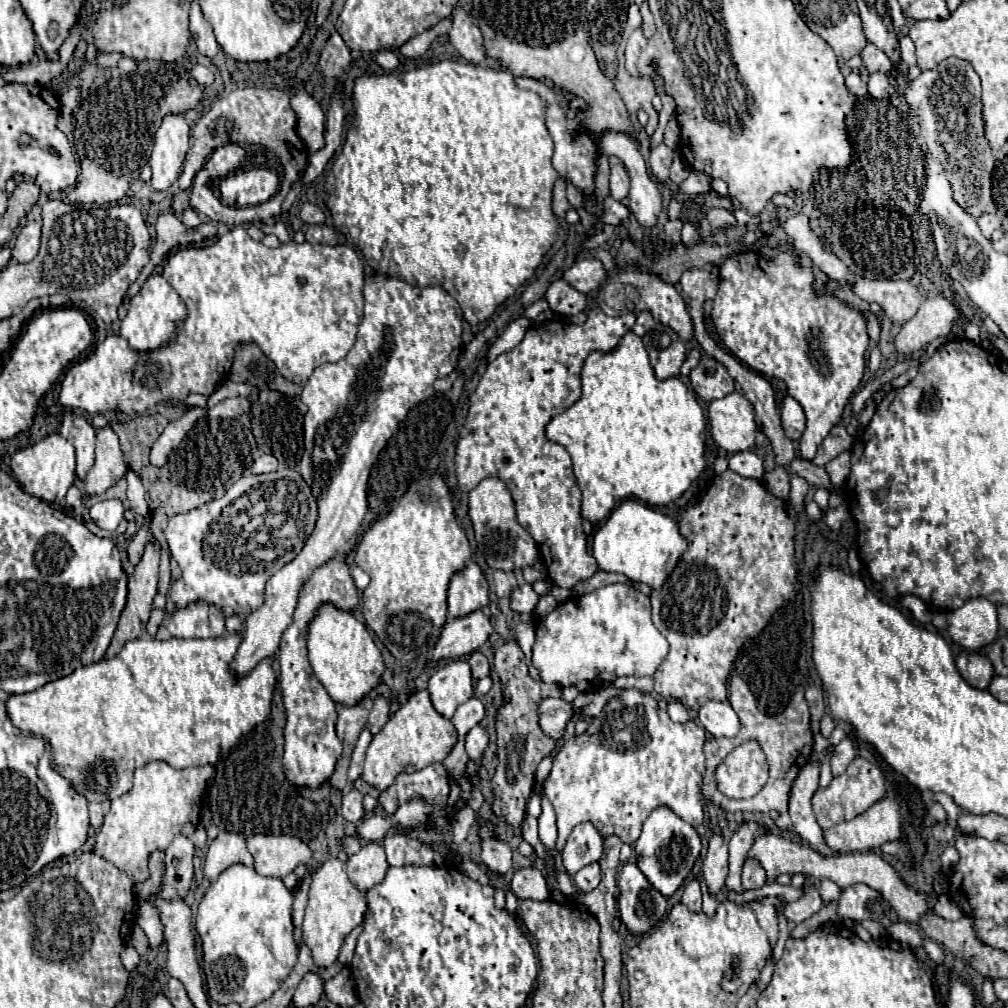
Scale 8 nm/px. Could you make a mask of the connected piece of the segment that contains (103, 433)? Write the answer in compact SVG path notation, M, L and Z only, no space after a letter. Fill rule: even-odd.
M111 426L97 430L95 464L83 480L85 492L89 496L103 494L117 480L121 480L125 476L125 472L127 472L127 464L123 462L123 452L119 448L117 434L111 430Z

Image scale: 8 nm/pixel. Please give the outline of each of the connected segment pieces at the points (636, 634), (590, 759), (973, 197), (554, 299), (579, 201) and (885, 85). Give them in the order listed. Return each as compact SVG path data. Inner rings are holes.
M609 584L583 596L569 598L537 624L533 664L539 668L543 682L575 686L581 692L597 692L605 684L611 684L615 678L621 676L651 676L661 664L661 660L667 656L667 652L669 644L665 636L651 622L649 598L643 592L625 584Z
M635 688L621 690L621 694L607 702L603 716L593 718L587 732L563 744L553 760L553 770L543 784L543 794L551 800L559 824L559 848L565 846L569 832L581 824L591 822L601 836L619 836L625 844L633 844L643 828L643 822L657 806L671 808L687 824L703 824L703 804L699 798L699 784L703 776L703 744L705 730L695 722L675 724L665 710L657 708L651 694Z
M949 58L941 62L937 70L925 70L919 78L911 80L905 96L909 106L917 110L915 114L919 120L919 136L947 172L955 200L975 218L981 216L987 208L993 208L991 172L995 158L991 156L989 142L983 136L981 84L971 64Z
M555 280L547 294L545 294L545 300L549 302L549 308L557 314L563 314L563 316L573 316L573 314L579 314L583 312L583 308L587 306L587 300L581 292L573 290L565 280Z
M567 180L567 200L573 208L581 208L583 206L583 194L579 188L575 188L569 180Z
M883 72L871 74L867 84L869 84L869 94L871 94L873 98L883 100L883 98L889 98L889 96L893 94L893 88L891 88L891 84L889 84L889 80L887 80L887 76L885 76Z

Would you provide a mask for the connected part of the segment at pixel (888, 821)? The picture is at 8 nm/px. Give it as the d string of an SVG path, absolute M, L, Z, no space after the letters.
M883 798L879 802L875 802L867 812L855 816L853 820L849 822L841 822L833 828L827 828L823 830L823 840L825 844L835 852L839 850L839 854L847 854L847 852L867 852L867 850L873 850L873 848L879 848L881 844L885 842L891 842L891 840L897 840L899 834L901 834L901 824L899 824L899 806L895 800L889 800L889 798Z

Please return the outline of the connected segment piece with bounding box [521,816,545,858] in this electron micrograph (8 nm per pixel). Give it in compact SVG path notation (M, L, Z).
M527 816L527 818L523 820L523 824L521 824L521 834L523 834L523 838L535 848L535 854L537 854L539 858L543 858L543 856L545 856L545 848L543 848L543 844L541 844L539 838L537 838L537 818Z

